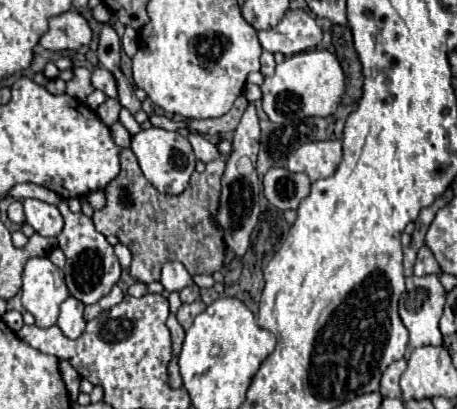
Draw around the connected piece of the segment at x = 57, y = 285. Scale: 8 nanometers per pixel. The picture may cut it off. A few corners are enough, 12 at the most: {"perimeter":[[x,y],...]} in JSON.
{"perimeter":[[48,256],[22,272],[22,306],[52,326],[68,298],[64,272]]}

